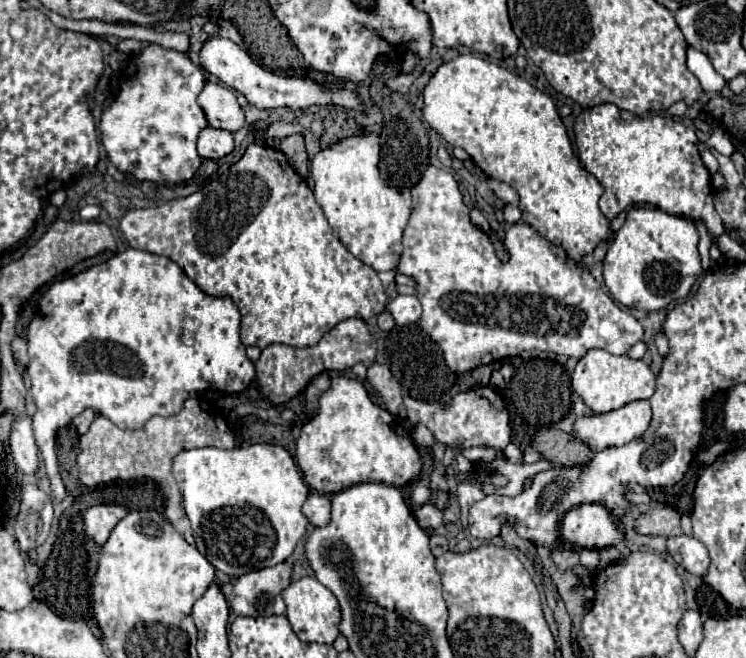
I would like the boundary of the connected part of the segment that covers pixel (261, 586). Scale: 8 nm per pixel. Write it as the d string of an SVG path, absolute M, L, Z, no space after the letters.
M282 562L272 568L256 570L234 582L230 608L236 616L272 616L284 614L286 604L280 590L290 584L292 568Z

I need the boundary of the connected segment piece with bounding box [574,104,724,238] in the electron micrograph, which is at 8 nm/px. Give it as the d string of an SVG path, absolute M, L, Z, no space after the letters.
M602 104L590 110L582 110L574 122L574 144L578 150L578 160L584 170L592 172L592 176L604 186L604 194L600 200L600 210L608 220L614 220L622 210L632 204L652 204L658 210L672 216L686 218L702 218L708 224L710 238L718 238L724 234L724 224L718 212L714 210L714 198L710 190L710 172L706 170L700 152L698 138L694 130L670 116L648 116L640 118L626 110L616 108L614 104Z

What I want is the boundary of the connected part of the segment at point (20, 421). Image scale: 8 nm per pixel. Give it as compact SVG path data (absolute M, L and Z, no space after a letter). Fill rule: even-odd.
M22 416L14 420L12 434L10 434L10 448L12 448L16 468L22 470L24 474L36 474L40 460L38 460L38 448L32 436L30 416Z

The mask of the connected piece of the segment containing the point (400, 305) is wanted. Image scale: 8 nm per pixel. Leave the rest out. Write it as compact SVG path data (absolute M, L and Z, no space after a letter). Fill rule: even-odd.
M398 296L388 302L388 310L394 316L398 326L416 324L422 314L422 306L416 296Z

